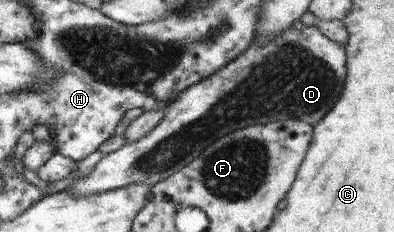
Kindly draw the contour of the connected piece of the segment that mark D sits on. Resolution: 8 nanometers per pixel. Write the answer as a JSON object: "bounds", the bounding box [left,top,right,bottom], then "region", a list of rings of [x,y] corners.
{"bounds":[65,27,346,197],"region":[[[292,27],[287,28],[282,34],[276,35],[274,38],[262,38],[259,34],[256,35],[253,43],[249,46],[247,51],[241,54],[235,61],[232,61],[229,65],[218,71],[215,75],[212,75],[209,79],[196,83],[193,87],[186,89],[180,93],[165,110],[165,117],[160,121],[149,133],[141,136],[140,139],[134,142],[128,142],[118,151],[114,151],[110,154],[104,154],[103,157],[98,161],[97,165],[94,165],[93,171],[88,176],[82,178],[75,178],[65,191],[71,194],[71,197],[89,197],[93,194],[102,194],[108,191],[121,189],[132,185],[143,185],[154,186],[156,183],[171,177],[177,170],[180,170],[184,165],[190,164],[196,157],[200,156],[200,153],[208,146],[211,145],[216,139],[223,137],[231,132],[236,132],[238,129],[246,128],[247,126],[257,124],[268,124],[279,120],[297,120],[308,123],[313,127],[316,126],[322,117],[325,117],[336,104],[336,101],[340,98],[344,83],[346,80],[346,69],[345,69],[345,49],[344,47],[336,44],[334,41],[327,39],[319,30],[318,27],[302,27],[300,31],[293,29]]]}

